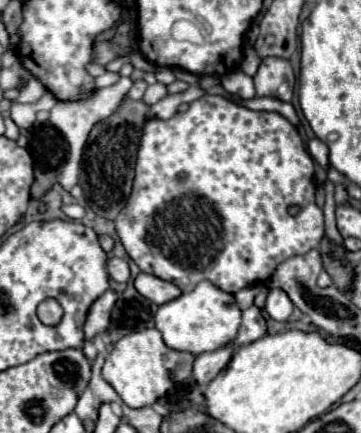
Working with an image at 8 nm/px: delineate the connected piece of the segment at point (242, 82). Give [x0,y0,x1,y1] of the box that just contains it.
[221,73,255,99]

